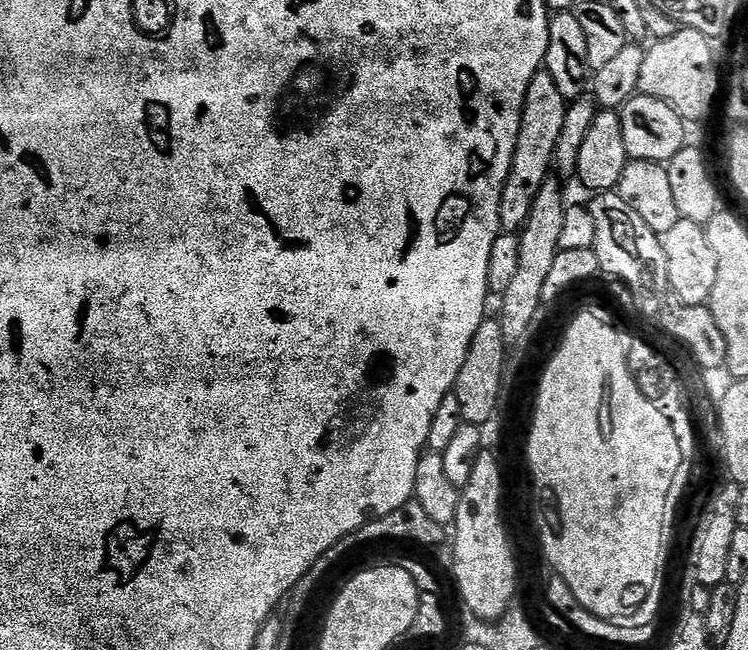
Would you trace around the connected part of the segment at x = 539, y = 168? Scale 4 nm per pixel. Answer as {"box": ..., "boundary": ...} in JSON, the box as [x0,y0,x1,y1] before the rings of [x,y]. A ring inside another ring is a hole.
{"box":[500,70,568,233],"boundary":[[[547,70],[537,72],[530,82],[524,99],[524,113],[520,123],[518,142],[510,166],[510,174],[502,190],[500,203],[500,227],[503,231],[519,233],[526,218],[530,218],[530,206],[542,190],[542,182],[549,179],[554,168],[554,157],[558,146],[558,134],[562,134],[562,122],[568,113],[568,104],[558,90],[557,83]]]}

